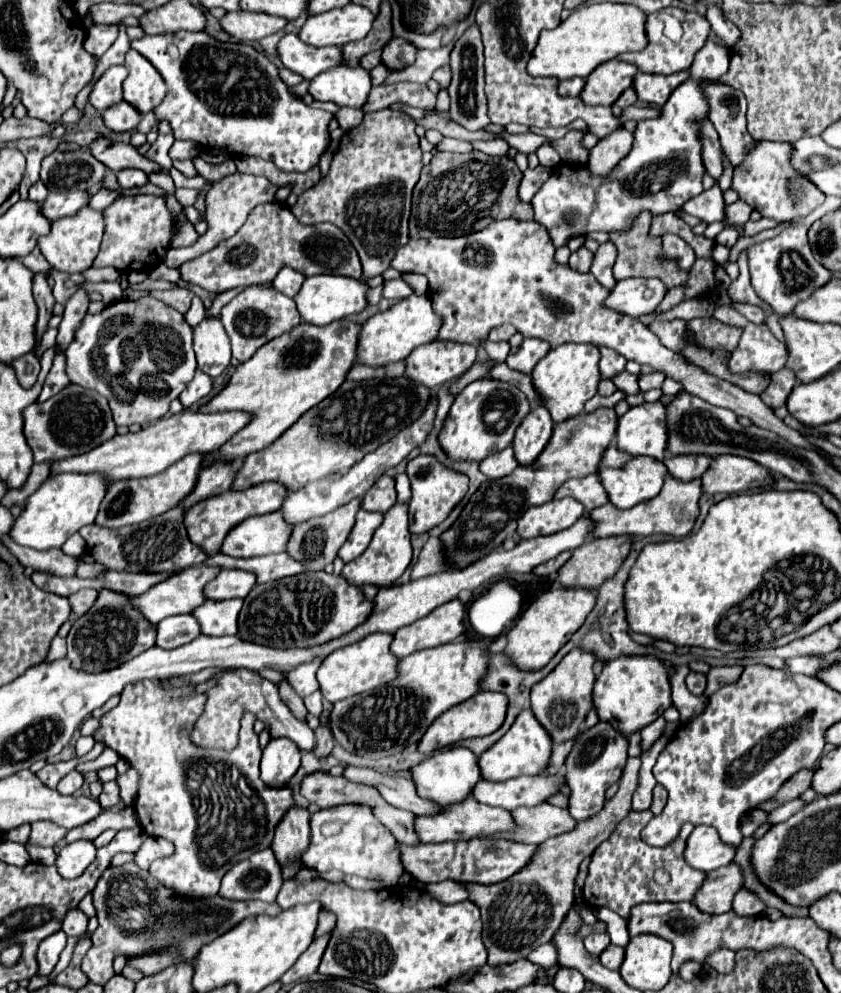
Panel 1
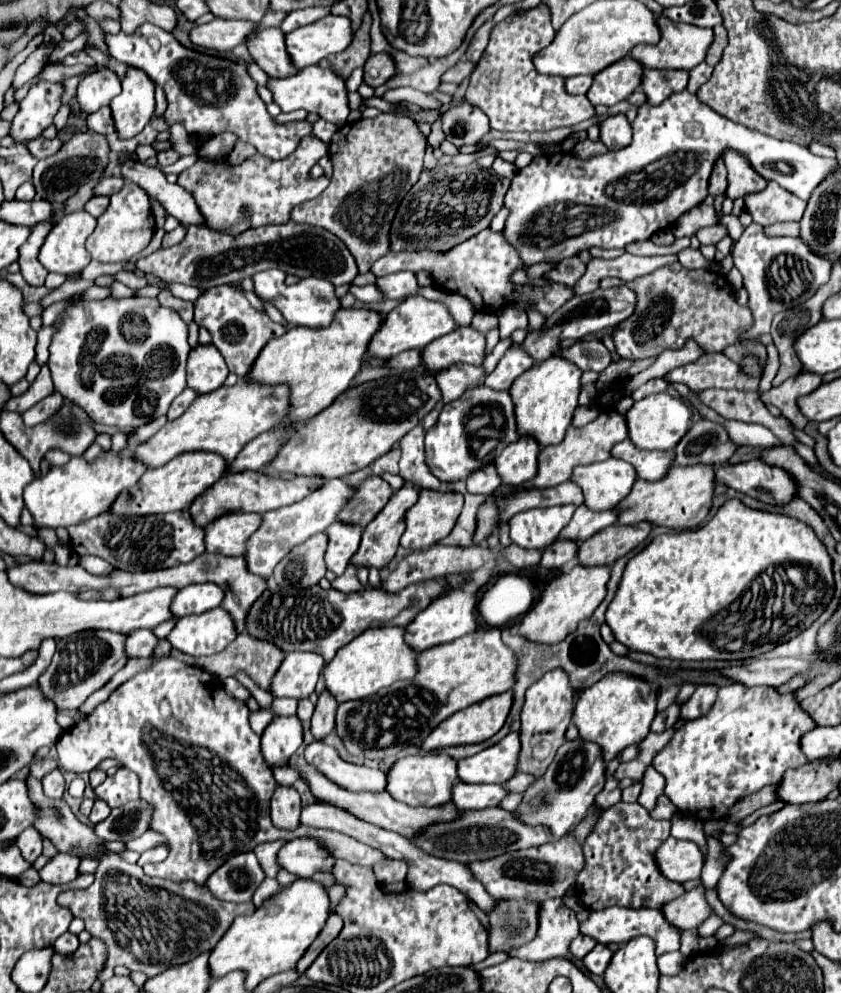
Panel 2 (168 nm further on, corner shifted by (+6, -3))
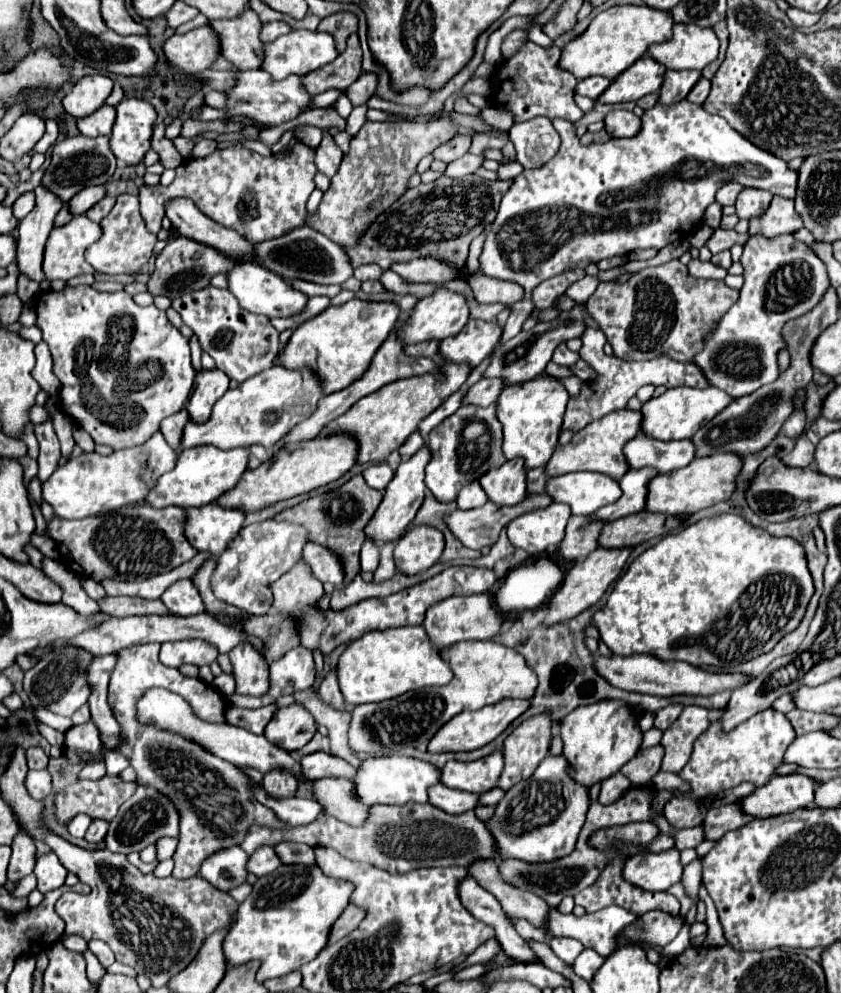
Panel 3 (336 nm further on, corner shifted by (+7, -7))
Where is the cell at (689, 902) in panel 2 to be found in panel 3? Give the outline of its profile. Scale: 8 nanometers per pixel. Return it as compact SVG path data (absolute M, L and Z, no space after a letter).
M648 911L646 915L638 917L638 923L634 923L634 927L626 927L618 943L664 947L678 935L680 929L682 917L672 917L662 911Z

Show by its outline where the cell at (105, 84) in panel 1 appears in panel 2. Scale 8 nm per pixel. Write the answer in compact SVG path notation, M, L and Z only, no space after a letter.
M105 67L89 71L77 87L77 101L81 111L95 113L99 107L109 105L111 99L121 91L121 77Z

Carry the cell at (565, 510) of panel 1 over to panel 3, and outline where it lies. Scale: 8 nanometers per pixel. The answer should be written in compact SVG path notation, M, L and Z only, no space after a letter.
M562 503L522 513L508 523L508 539L516 549L524 549L530 557L546 555L558 549L568 517L570 507Z

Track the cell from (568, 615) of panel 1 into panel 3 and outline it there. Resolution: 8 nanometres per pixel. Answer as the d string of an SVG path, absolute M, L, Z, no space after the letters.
M598 547L596 551L592 551L586 559L578 561L566 575L566 579L562 581L562 585L556 589L556 593L552 595L550 603L548 603L548 615L544 619L544 625L552 625L552 623L560 623L560 621L568 621L572 617L576 617L578 613L582 613L584 609L588 609L590 605L594 605L604 591L608 589L608 585L622 573L628 557L630 557L630 547L620 547L620 549L608 549L608 547Z

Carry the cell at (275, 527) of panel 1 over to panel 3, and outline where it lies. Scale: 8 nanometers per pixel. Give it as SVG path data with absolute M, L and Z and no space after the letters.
M218 503L206 507L186 507L186 539L198 551L210 551L218 555L226 549L230 539L238 535L244 523L244 513L236 509L224 509Z

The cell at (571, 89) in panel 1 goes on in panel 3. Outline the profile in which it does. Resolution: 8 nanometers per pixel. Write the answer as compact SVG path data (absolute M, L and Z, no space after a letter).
M586 77L576 85L576 91L590 99L598 99L608 89L610 83L612 79L606 79L606 77Z

